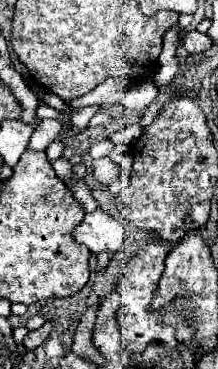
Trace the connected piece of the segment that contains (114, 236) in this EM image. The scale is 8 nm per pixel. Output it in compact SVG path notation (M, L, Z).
M99 210L85 214L81 226L77 226L73 234L75 234L75 240L85 244L93 254L99 254L99 252L115 254L121 250L121 244L125 238L121 222Z

